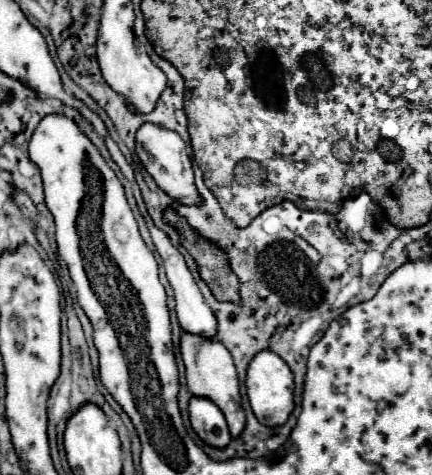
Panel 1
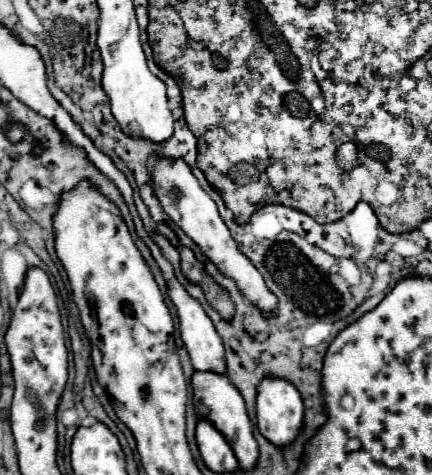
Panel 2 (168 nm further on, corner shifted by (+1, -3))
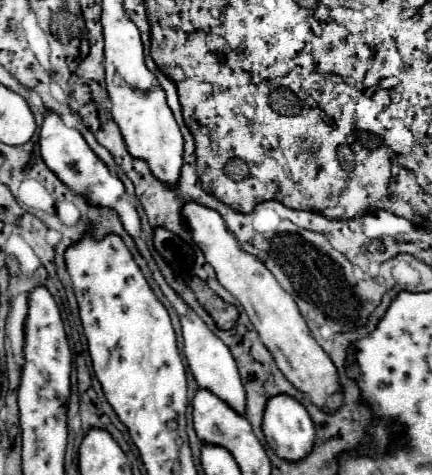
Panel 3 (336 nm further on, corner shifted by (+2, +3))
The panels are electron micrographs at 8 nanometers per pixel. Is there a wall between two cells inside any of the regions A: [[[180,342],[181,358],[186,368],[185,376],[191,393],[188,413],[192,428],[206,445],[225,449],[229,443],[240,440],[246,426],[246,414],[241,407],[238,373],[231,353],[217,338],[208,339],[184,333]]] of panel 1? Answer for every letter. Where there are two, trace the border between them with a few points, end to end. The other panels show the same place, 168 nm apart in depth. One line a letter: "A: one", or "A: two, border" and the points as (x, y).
A: two, border (191, 396), (205, 397), (221, 411), (233, 440)

